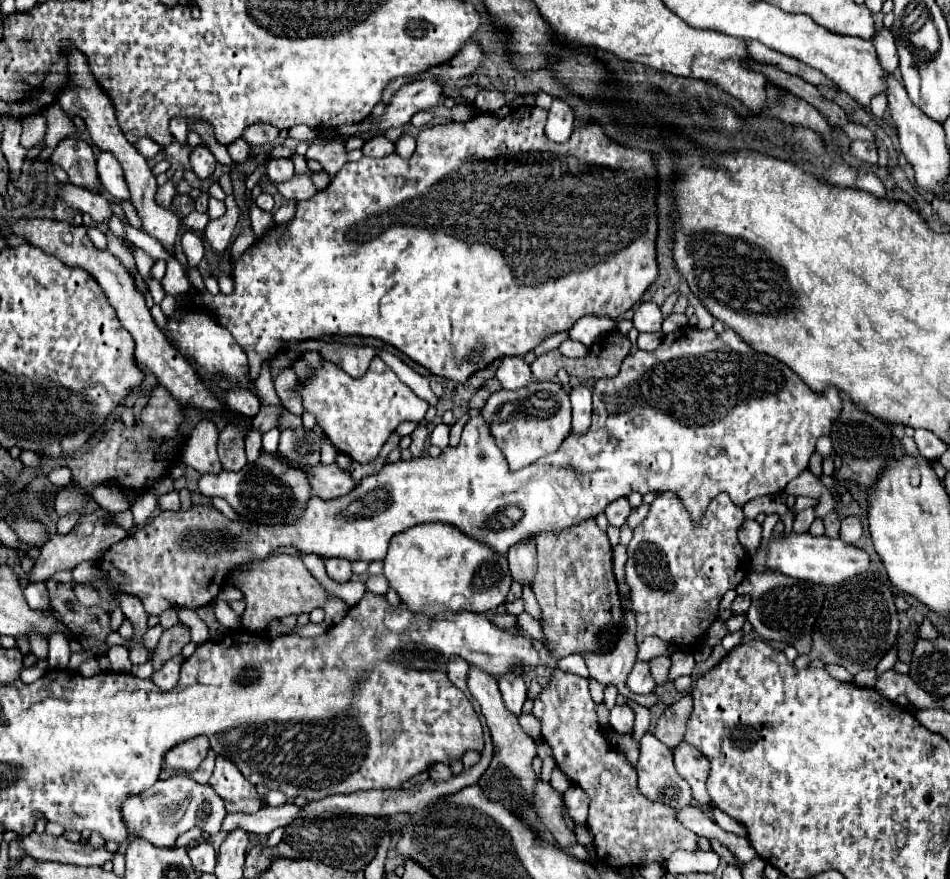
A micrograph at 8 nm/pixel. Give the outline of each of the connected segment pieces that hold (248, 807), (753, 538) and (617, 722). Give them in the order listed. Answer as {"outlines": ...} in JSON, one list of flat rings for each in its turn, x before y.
{"outlines":[[[216,757,216,767,208,783,224,799,226,809,230,813,252,813,262,807,262,797,258,789,252,783,248,783,244,775,238,771,238,767,228,759]],[[744,521,740,529,740,541,746,551,756,553,756,547,760,545,762,539,762,525,758,521]],[[614,705,610,709,610,725,618,731,618,733,630,733,634,727,634,709,630,705]]]}

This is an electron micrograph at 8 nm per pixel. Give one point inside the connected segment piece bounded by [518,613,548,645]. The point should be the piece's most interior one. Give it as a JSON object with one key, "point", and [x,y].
{"point":[532,628]}

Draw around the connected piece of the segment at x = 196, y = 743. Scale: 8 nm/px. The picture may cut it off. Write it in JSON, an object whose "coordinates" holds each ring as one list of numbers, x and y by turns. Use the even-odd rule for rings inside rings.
{"coordinates":[[190,739,188,743,182,743,182,747,174,747,172,751,168,751,164,763,172,771,194,773,206,757,208,749,208,739]]}

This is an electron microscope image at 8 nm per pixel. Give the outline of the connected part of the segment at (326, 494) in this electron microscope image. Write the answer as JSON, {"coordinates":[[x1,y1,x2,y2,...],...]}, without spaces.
{"coordinates":[[336,463,332,465,314,465,314,467,304,467,310,473,310,485,316,491,316,495,324,501,344,497,350,491,354,491,356,481,352,475,344,469,340,469]]}

